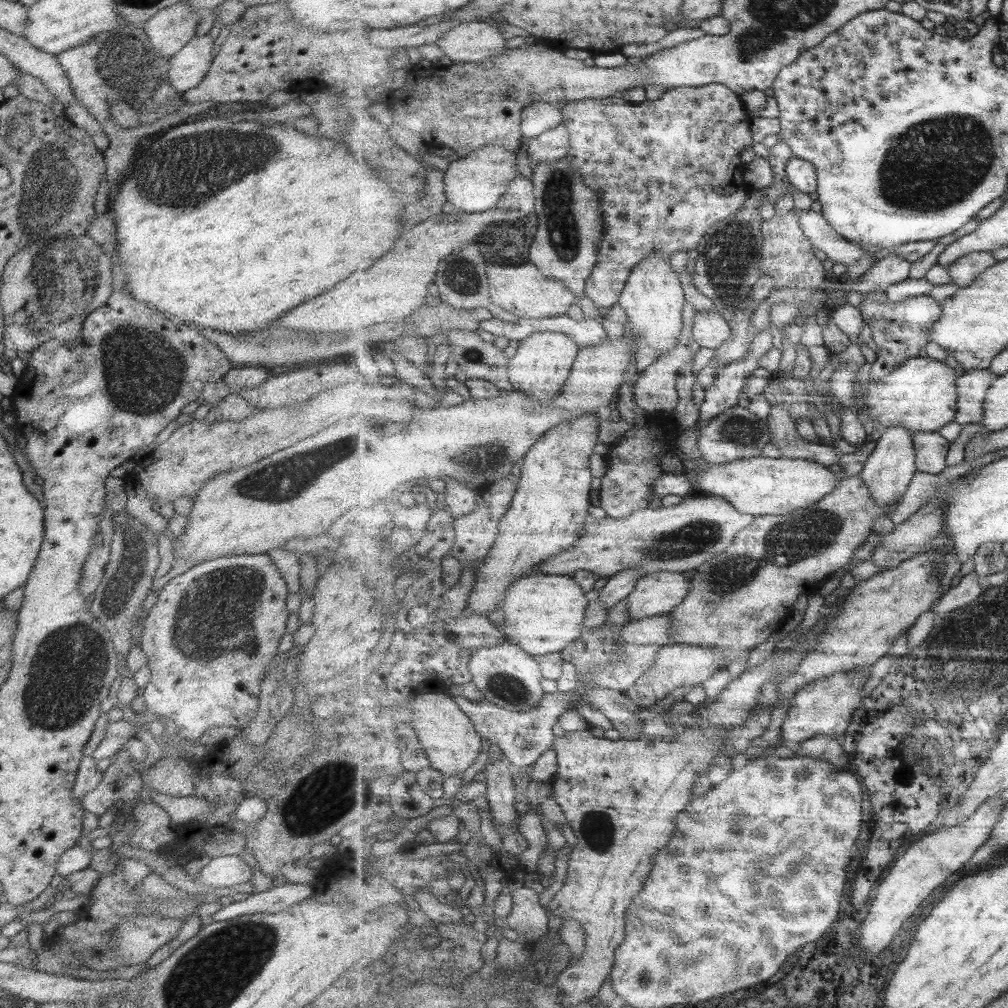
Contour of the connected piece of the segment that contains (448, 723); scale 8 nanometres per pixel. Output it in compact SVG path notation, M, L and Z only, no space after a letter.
M426 693L416 696L412 702L414 712L413 724L419 737L423 740L432 767L441 770L447 776L456 776L472 768L482 750L485 738L480 734L475 721L457 704L453 696L439 693Z

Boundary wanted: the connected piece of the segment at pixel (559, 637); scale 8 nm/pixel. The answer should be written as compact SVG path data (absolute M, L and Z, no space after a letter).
M537 573L524 576L512 585L499 610L505 614L503 629L509 634L510 642L538 656L562 653L571 644L578 642L584 633L590 605L591 601L584 588L580 587L573 576Z

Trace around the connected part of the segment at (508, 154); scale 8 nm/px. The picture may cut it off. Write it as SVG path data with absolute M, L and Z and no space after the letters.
M490 144L467 158L452 162L444 179L448 200L469 214L495 209L503 196L508 194L512 182L522 174L519 156L519 152L512 152L500 144Z

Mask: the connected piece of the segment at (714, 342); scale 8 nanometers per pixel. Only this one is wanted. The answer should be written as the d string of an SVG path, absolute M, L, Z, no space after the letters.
M703 310L697 314L694 334L694 340L700 346L717 350L731 339L733 330L726 317L718 310Z

